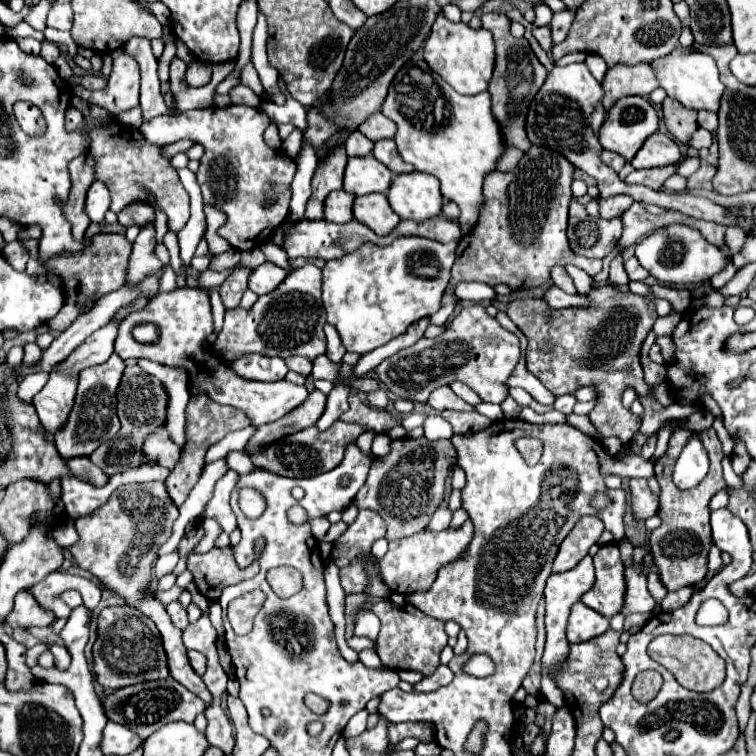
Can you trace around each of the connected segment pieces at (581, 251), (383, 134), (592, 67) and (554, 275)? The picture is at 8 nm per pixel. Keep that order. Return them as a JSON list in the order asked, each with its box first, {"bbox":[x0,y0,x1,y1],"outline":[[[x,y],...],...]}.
[{"bbox":[568,203,622,259],"outline":[[[570,203],[570,221],[568,221],[568,241],[570,249],[576,255],[604,259],[614,251],[618,237],[622,235],[620,219],[596,219],[590,217],[584,205]]]},{"bbox":[358,111,396,141],"outline":[[[376,111],[374,115],[370,115],[360,127],[358,131],[362,131],[368,139],[372,141],[380,141],[380,139],[392,139],[396,135],[396,123],[390,121],[388,117],[384,117],[382,111]]]},{"bbox":[585,53,608,82],"outline":[[[588,53],[585,63],[593,77],[597,81],[602,82],[608,70],[606,62],[599,55]]]},{"bbox":[551,266,576,294],"outline":[[[555,266],[551,271],[551,280],[568,294],[576,294],[576,288],[571,277],[566,273],[563,266]]]}]

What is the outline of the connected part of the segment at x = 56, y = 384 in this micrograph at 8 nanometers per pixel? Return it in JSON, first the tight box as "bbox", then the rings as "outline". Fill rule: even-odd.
{"bbox":[34,371,78,433],"outline":[[[52,371],[44,389],[34,395],[34,407],[46,431],[56,433],[64,425],[74,403],[76,387],[78,377],[70,377],[62,371]]]}

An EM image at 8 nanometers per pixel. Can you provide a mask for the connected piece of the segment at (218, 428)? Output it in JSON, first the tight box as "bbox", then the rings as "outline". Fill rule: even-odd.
{"bbox":[166,395,250,505],"outline":[[[196,395],[194,399],[190,399],[188,409],[186,409],[186,447],[182,449],[182,457],[178,465],[172,469],[172,473],[168,475],[168,483],[166,483],[168,493],[176,505],[182,505],[188,493],[192,491],[192,487],[198,483],[200,473],[204,469],[204,455],[208,447],[218,443],[224,435],[228,434],[228,431],[236,431],[248,425],[250,425],[250,420],[248,421],[248,417],[239,409],[228,405],[218,405],[218,403],[212,405],[206,395]]]}

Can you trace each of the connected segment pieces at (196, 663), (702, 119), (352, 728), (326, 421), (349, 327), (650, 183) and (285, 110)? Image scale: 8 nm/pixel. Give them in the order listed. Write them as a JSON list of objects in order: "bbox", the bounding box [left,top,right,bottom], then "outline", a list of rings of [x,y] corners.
[{"bbox":[188,651,206,675],"outline":[[[188,651],[188,659],[190,659],[192,669],[194,669],[198,675],[202,675],[202,673],[206,671],[206,657],[204,657],[202,653],[198,653],[198,651]]]},{"bbox":[698,111,718,133],"outline":[[[698,111],[698,125],[708,129],[710,133],[716,133],[718,129],[718,115],[710,111]]]},{"bbox":[344,709,368,737],"outline":[[[362,709],[360,713],[356,713],[356,715],[348,721],[348,725],[346,725],[346,729],[344,729],[344,735],[346,735],[346,737],[358,737],[358,735],[362,735],[364,729],[366,729],[366,719],[368,719],[368,711]]]},{"bbox":[316,383,350,431],"outline":[[[342,383],[334,385],[332,393],[328,395],[326,411],[324,411],[324,415],[322,415],[322,417],[318,419],[318,423],[316,423],[316,427],[318,427],[320,431],[326,431],[334,421],[338,421],[338,419],[340,419],[340,415],[342,415],[344,411],[348,411],[348,407],[346,407],[348,393],[350,393],[350,387],[342,385]]]},{"bbox":[322,237,456,353],"outline":[[[400,237],[388,247],[378,247],[366,243],[358,251],[344,255],[342,259],[328,261],[322,269],[324,291],[322,301],[328,313],[328,323],[332,323],[340,335],[346,351],[350,353],[370,353],[372,349],[388,343],[390,339],[402,335],[414,321],[430,317],[440,309],[440,299],[450,281],[450,269],[456,259],[456,243],[438,243],[422,237]]]},{"bbox":[626,165,676,189],"outline":[[[676,165],[656,167],[656,169],[640,169],[640,171],[632,171],[626,177],[626,183],[640,183],[650,189],[662,189],[662,183],[674,173],[676,173]]]},{"bbox":[262,77,306,129],"outline":[[[278,77],[278,85],[284,95],[286,95],[286,105],[274,105],[274,103],[264,103],[262,109],[272,117],[276,119],[278,123],[294,123],[298,129],[306,129],[306,109],[302,105],[298,105],[296,99],[292,99],[286,91],[286,84],[282,81],[282,78]]]}]

